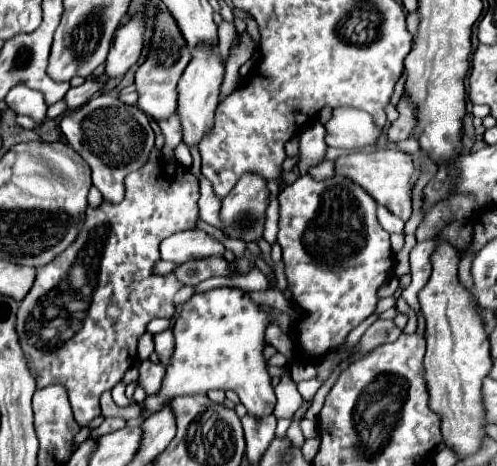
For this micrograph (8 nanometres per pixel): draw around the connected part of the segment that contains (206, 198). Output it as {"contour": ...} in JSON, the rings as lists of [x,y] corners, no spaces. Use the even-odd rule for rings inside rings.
{"contour":[[[200,178],[200,200],[198,200],[198,208],[200,208],[200,218],[206,224],[222,230],[222,234],[228,236],[226,234],[226,228],[224,228],[224,224],[220,220],[220,200],[214,196],[212,186],[210,186],[210,182],[206,178]]]}

